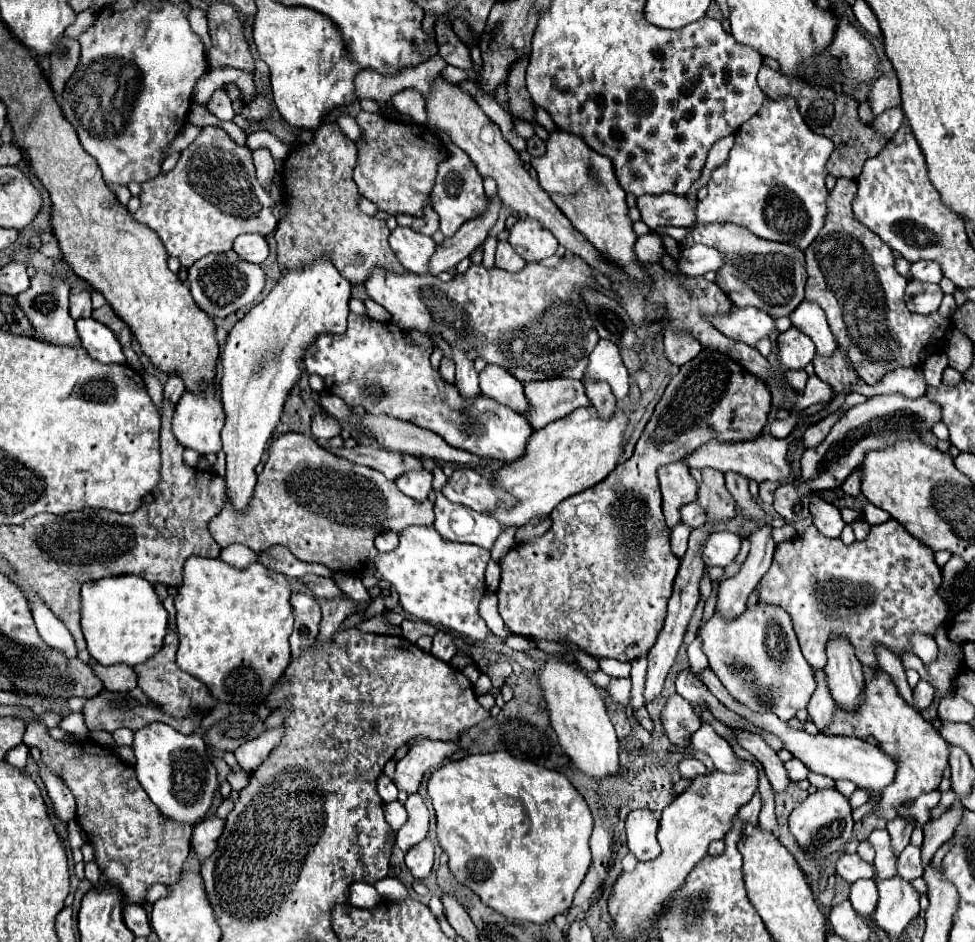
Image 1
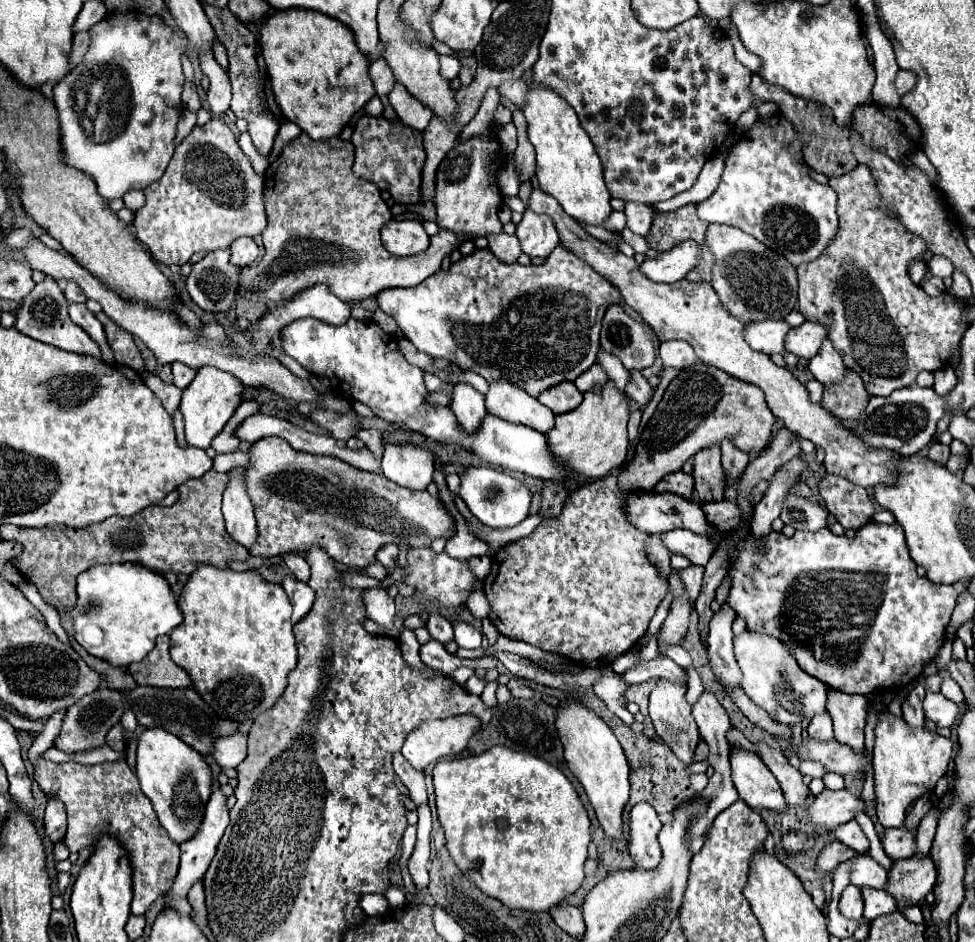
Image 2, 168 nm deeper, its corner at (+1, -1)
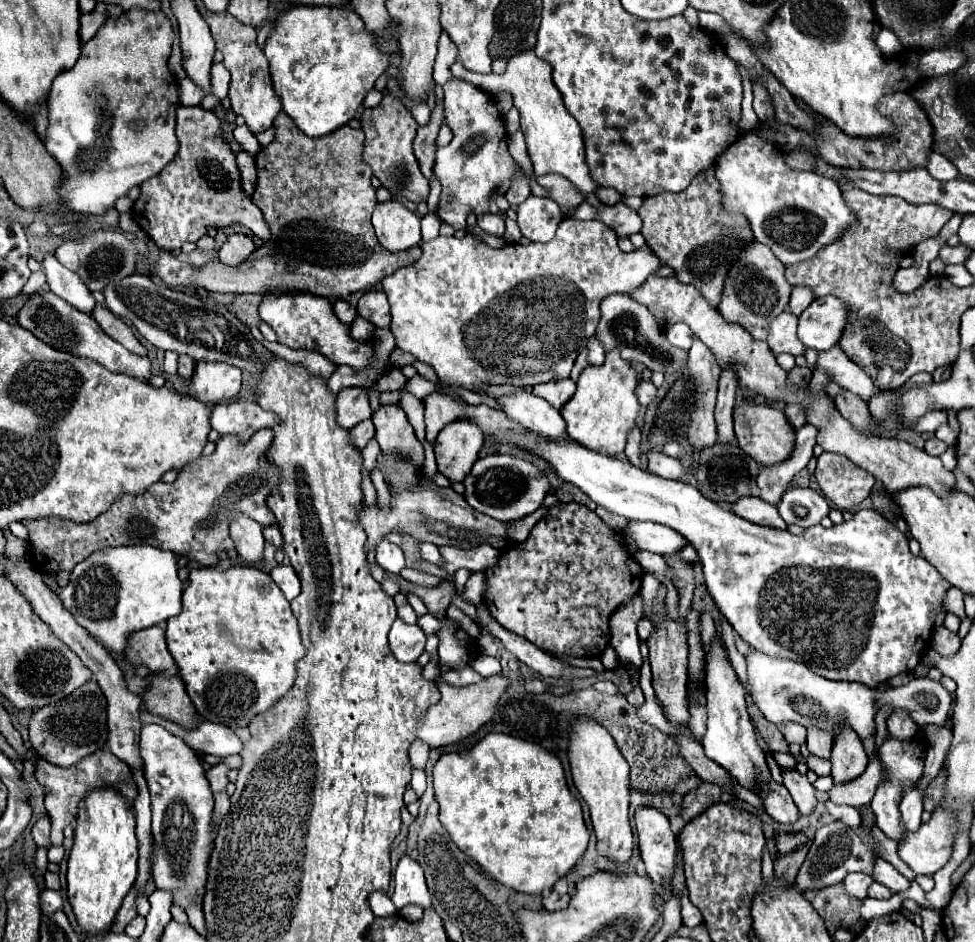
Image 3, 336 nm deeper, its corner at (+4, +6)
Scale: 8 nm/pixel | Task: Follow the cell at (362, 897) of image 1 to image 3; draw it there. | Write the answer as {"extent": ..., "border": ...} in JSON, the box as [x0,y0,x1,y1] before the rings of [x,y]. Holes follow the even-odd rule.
{"extent":[368,891,398,917],"border":[[[374,891],[368,897],[368,901],[370,901],[370,907],[372,907],[372,911],[374,911],[376,917],[390,917],[390,915],[394,915],[398,911],[384,891]]]}

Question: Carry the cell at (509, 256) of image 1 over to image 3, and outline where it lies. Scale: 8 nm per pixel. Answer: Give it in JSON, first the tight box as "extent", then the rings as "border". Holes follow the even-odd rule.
{"extent":[478,215,504,237],"border":[[[482,215],[478,217],[478,227],[488,233],[488,235],[494,235],[494,237],[502,237],[504,235],[504,219],[498,217],[498,215]]]}

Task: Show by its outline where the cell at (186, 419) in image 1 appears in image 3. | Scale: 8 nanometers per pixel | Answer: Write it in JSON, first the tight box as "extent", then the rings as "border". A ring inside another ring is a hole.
{"extent":[188,361,242,405],"border":[[[198,361],[188,385],[188,395],[204,405],[218,405],[240,393],[242,371],[226,363]]]}

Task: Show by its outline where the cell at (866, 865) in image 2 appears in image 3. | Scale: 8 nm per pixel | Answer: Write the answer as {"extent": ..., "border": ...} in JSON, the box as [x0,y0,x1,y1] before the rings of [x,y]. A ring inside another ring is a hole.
{"extent":[872,857,910,893],"border":[[[876,857],[874,859],[874,871],[872,871],[872,879],[886,885],[890,891],[898,893],[898,891],[906,891],[910,887],[910,881],[904,879],[890,863],[886,863],[884,859]]]}

